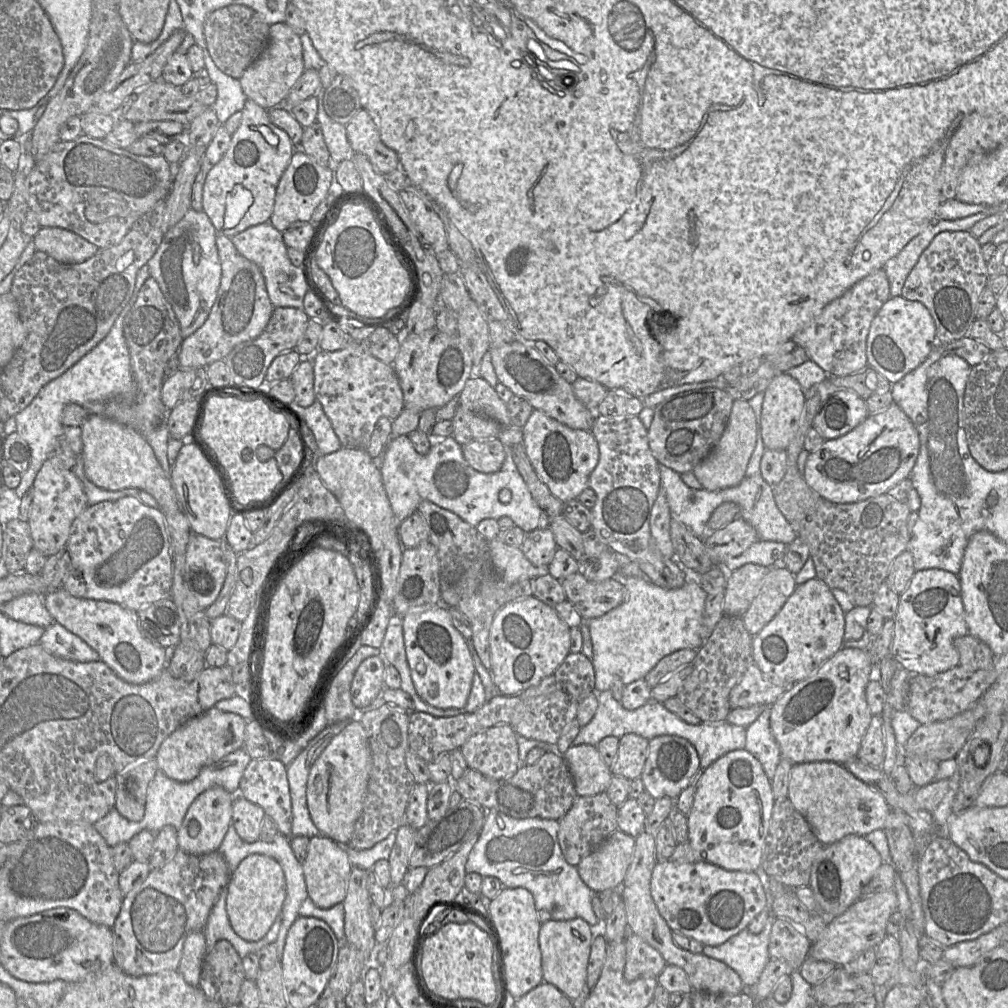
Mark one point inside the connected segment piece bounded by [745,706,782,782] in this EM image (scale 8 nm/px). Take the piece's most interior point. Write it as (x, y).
(760, 742)

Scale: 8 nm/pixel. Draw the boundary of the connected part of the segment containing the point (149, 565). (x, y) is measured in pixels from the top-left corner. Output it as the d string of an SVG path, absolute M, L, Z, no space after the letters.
M134 496L90 505L72 523L65 549L71 562L61 588L72 596L112 601L134 611L153 602L171 598L173 560L165 513L159 507L147 506Z

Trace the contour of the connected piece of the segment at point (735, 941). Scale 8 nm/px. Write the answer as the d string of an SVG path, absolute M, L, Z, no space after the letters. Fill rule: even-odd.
M760 866L755 872L759 877L765 891L766 908L769 912L769 917L764 929L758 934L753 934L748 929L742 930L740 933L731 937L723 944L719 946L704 946L702 951L702 954L705 956L720 960L732 968L740 976L743 984L745 985L745 988L753 988L756 985L765 966L770 961L768 952L770 933L772 926L777 918L772 912L772 903L774 897L770 889L770 877L762 866Z

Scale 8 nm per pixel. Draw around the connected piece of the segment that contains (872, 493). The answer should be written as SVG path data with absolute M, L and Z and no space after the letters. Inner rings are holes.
M894 402L886 409L869 414L864 421L862 421L858 426L852 429L847 434L834 438L831 440L825 440L823 444L813 452L809 452L809 456L806 462L804 479L811 489L816 491L822 498L829 500L833 503L857 503L867 500L871 497L876 497L882 494L886 494L890 488L897 485L902 480L909 478L911 471L916 463L920 449L919 434L913 425L909 417L904 413L904 411Z

